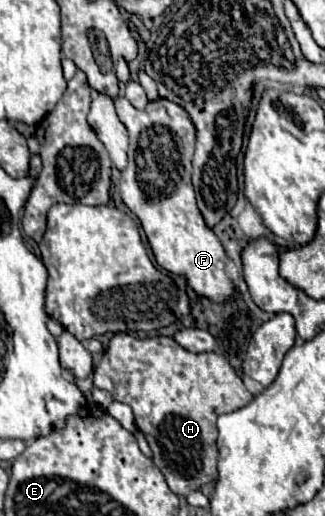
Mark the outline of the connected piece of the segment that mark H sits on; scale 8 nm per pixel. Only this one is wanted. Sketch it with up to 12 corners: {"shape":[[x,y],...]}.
{"shape":[[116,333],[94,385],[176,495],[218,477],[216,417],[254,395],[218,353]]}

